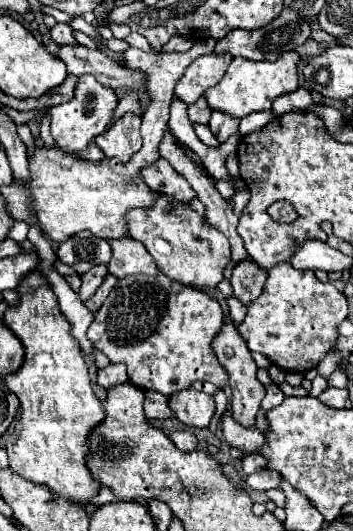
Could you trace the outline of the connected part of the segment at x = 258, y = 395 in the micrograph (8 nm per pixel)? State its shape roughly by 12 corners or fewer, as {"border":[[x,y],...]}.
{"border":[[232,320],[212,342],[230,374],[232,418],[256,426],[264,384]]}

